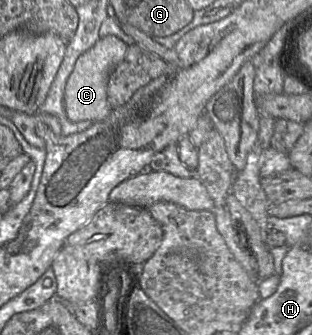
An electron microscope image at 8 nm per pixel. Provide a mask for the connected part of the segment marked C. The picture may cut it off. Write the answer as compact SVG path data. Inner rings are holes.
M116 36L100 38L90 49L81 54L67 79L64 90L64 107L71 122L104 120L112 108L107 100L107 84L112 69L123 60L128 45Z

